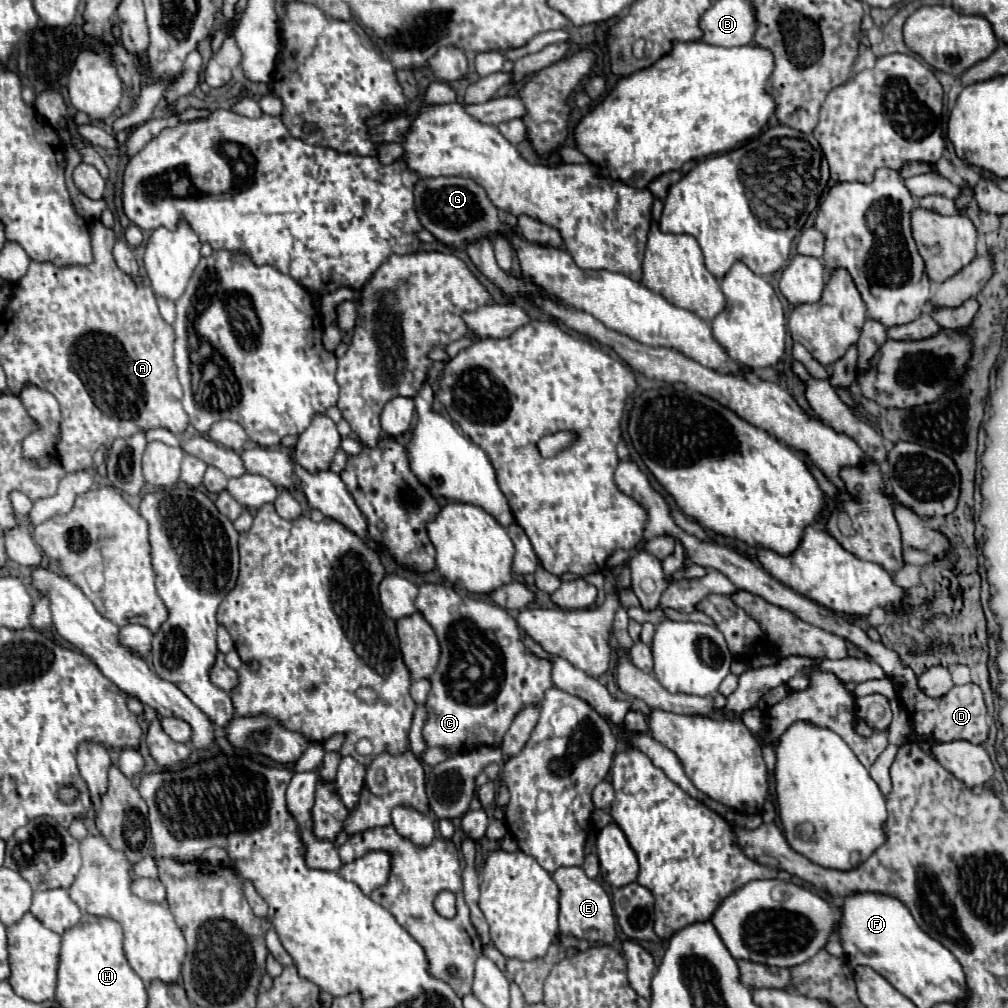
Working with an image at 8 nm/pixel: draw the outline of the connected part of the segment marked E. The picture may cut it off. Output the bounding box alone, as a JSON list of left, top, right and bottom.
[552,866,616,944]

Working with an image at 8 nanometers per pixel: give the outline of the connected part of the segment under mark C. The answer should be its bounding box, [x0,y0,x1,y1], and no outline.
[416,582,554,752]

